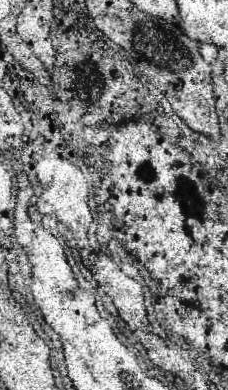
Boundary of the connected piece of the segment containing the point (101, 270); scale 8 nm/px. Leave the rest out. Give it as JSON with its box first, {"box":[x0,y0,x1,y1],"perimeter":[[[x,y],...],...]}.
{"box":[86,254,148,320],"perimeter":[[[90,254],[86,260],[90,260],[88,268],[94,272],[94,278],[100,282],[104,292],[112,298],[120,318],[126,320],[148,320],[144,310],[144,292],[142,286],[126,276],[118,264],[110,260],[92,260],[94,254]]]}

